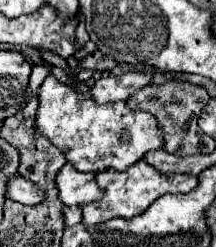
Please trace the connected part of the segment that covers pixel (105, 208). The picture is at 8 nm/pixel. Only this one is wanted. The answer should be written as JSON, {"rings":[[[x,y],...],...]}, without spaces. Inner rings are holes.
{"rings":[[[137,161],[127,171],[107,169],[103,173],[97,173],[95,179],[97,179],[97,185],[105,193],[103,193],[103,199],[101,201],[87,203],[87,205],[81,207],[83,209],[83,225],[87,225],[87,227],[99,225],[103,221],[115,219],[115,217],[131,219],[131,217],[143,213],[157,197],[161,197],[165,193],[173,193],[173,195],[175,193],[189,193],[191,189],[197,187],[197,177],[193,177],[193,175],[159,175],[145,161]]]}

